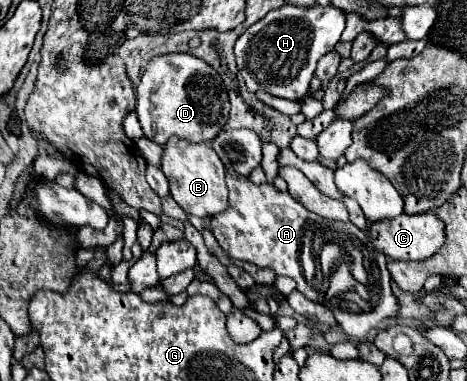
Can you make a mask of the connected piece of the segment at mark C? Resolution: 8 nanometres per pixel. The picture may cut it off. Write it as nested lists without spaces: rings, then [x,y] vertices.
[[[435,212],[415,216],[401,214],[391,220],[379,220],[369,226],[369,234],[373,238],[373,246],[393,260],[425,260],[445,244],[445,224]]]

